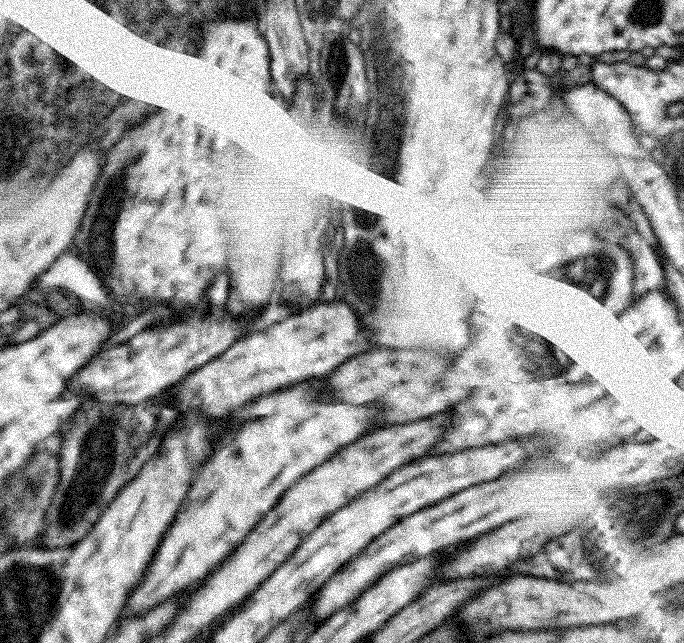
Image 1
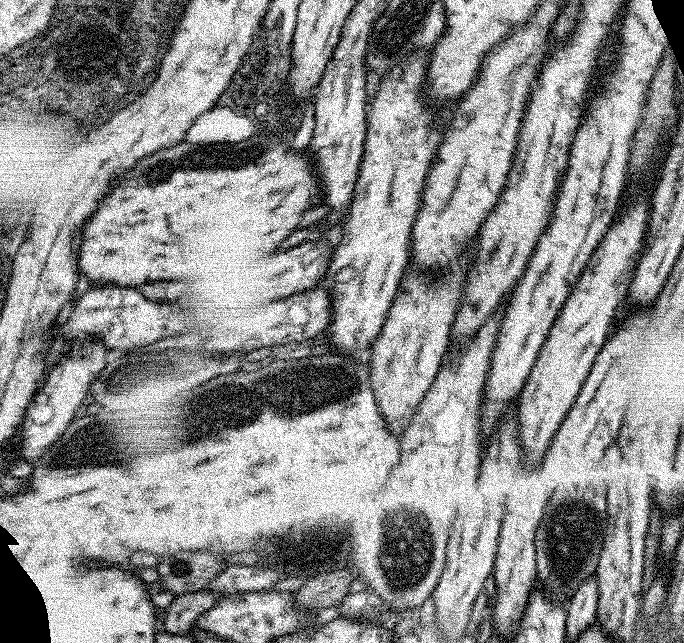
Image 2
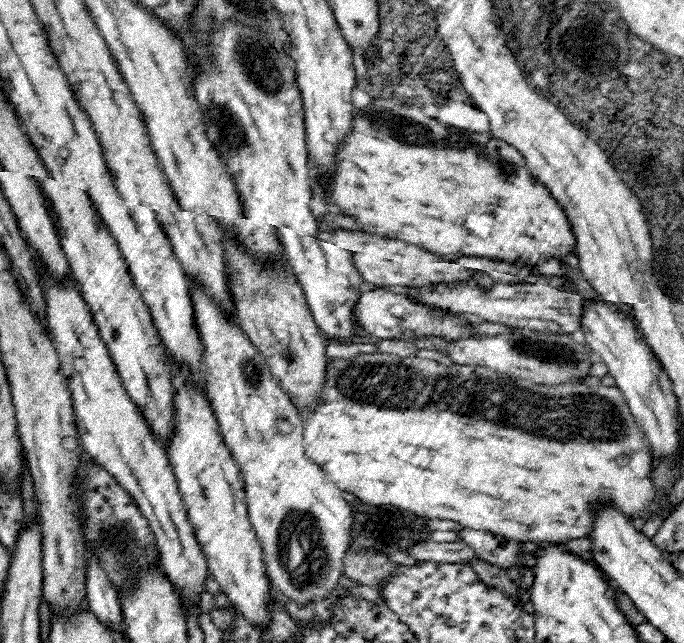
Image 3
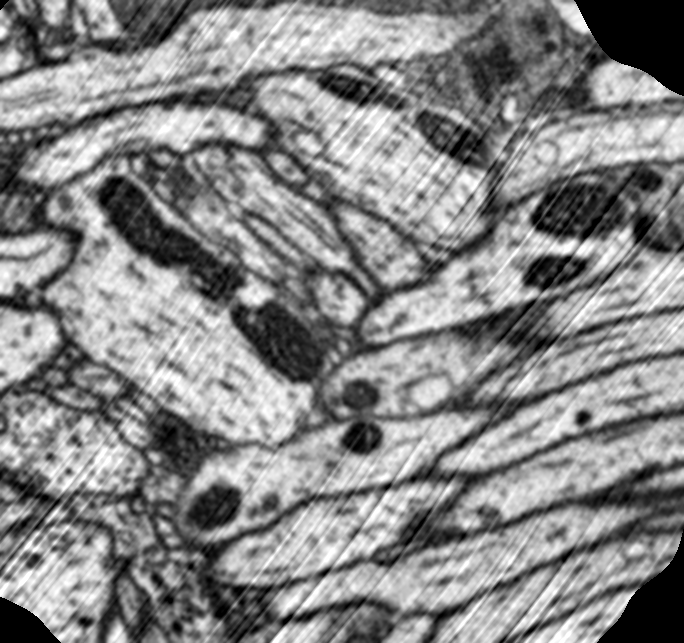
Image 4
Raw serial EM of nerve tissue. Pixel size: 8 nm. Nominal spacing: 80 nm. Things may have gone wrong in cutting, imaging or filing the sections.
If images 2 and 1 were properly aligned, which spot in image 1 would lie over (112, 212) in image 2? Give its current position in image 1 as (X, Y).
(166, 141)

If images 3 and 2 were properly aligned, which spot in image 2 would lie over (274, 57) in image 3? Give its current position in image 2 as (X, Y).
(390, 65)

